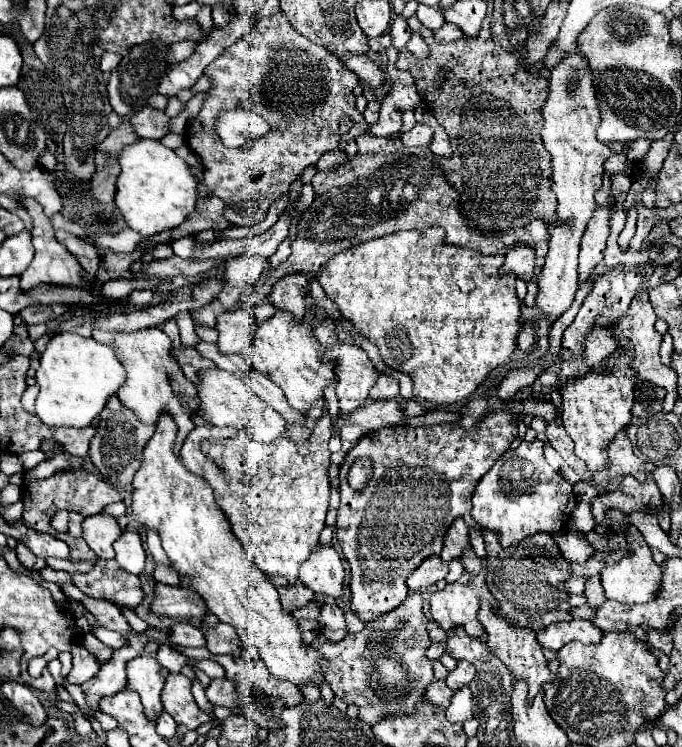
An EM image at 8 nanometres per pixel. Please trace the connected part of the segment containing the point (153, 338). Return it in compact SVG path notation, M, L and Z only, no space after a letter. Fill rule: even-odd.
M144 327L144 329L132 331L132 333L114 333L94 329L92 334L94 339L110 345L116 351L118 361L126 369L126 381L118 389L118 399L122 401L122 405L132 409L142 423L156 423L162 411L172 413L172 417L176 419L176 425L178 425L178 439L176 439L174 449L176 449L176 453L180 453L184 437L188 437L188 433L194 429L194 423L190 419L192 417L190 409L182 409L178 397L174 395L168 375L178 379L182 393L186 393L186 391L194 393L194 385L182 375L178 363L170 357L170 345L172 345L170 337L160 327Z

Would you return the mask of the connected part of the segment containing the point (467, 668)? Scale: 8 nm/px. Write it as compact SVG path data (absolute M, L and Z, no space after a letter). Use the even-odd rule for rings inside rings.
M460 659L458 665L456 665L456 669L448 673L446 683L448 683L448 687L450 687L452 691L458 691L462 685L470 683L470 681L474 679L474 675L476 675L474 665L472 665L470 661L466 661L466 659Z

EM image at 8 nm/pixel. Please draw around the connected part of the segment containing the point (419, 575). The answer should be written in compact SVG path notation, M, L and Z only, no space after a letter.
M430 555L426 557L420 567L408 577L408 589L424 589L430 587L434 583L438 583L440 579L444 579L448 573L448 565L438 557L438 555Z

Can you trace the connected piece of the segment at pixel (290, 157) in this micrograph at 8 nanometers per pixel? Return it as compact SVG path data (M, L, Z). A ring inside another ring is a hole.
M276 13L272 17L260 19L242 39L238 39L230 49L226 49L218 59L214 59L206 71L206 75L212 77L212 87L210 87L210 97L204 101L202 111L186 125L186 145L200 157L204 175L198 179L198 199L208 199L208 197L220 197L226 203L224 209L224 219L233 226L256 225L266 217L266 213L272 203L288 193L292 181L302 175L302 171L308 165L314 165L324 151L336 149L340 141L340 121L344 117L352 119L354 129L346 133L346 137L356 139L368 129L368 123L364 121L362 113L356 109L356 96L353 93L354 87L359 84L358 76L346 69L334 55L328 55L324 47L318 47L304 35L296 33L292 25L286 21L284 13ZM236 107L244 107L254 111L256 115L264 117L270 123L270 131L256 139L254 143L248 143L240 149L226 149L216 133L216 119L222 111L230 111ZM314 143L324 143L322 147L316 147ZM240 199L252 199L258 201L258 215L256 217L244 217L238 215L236 209L230 205Z

